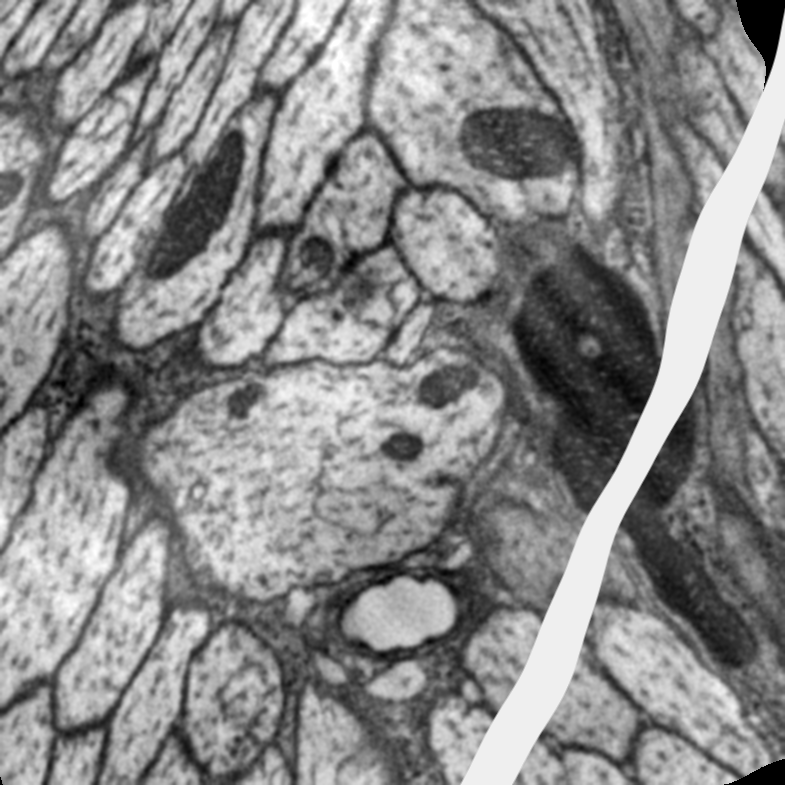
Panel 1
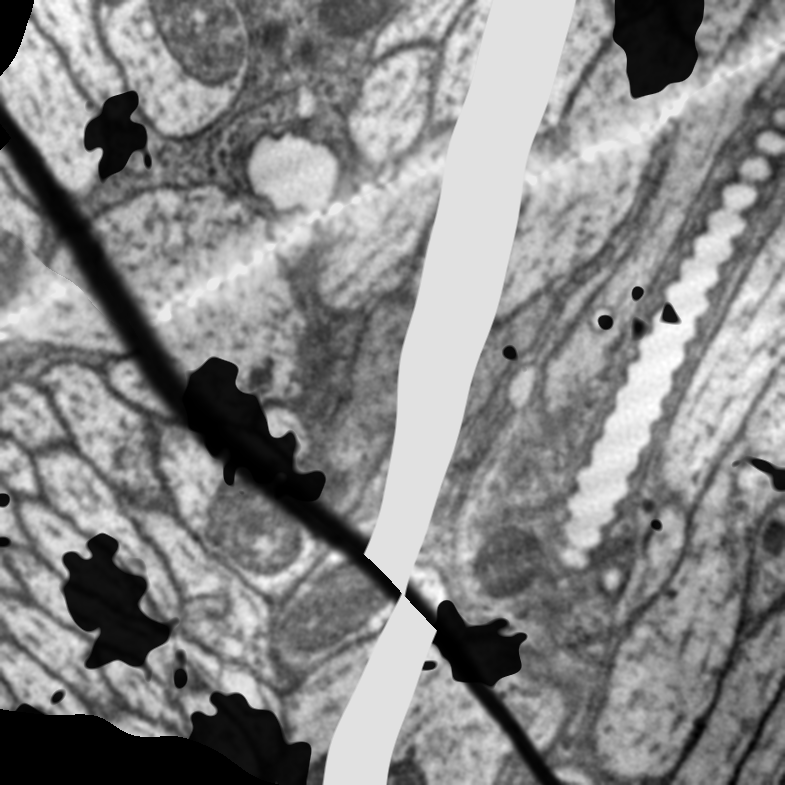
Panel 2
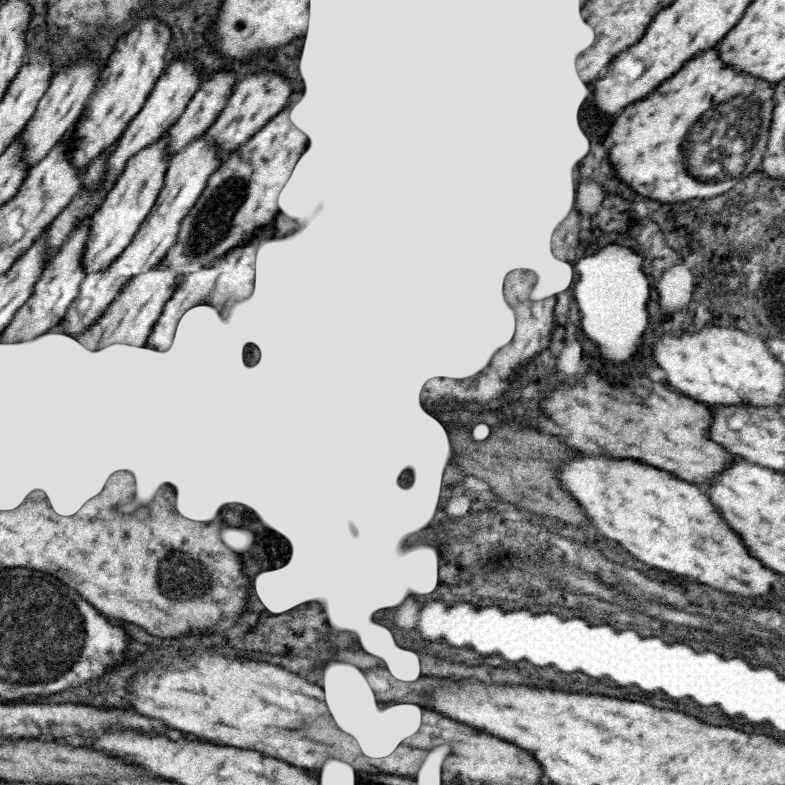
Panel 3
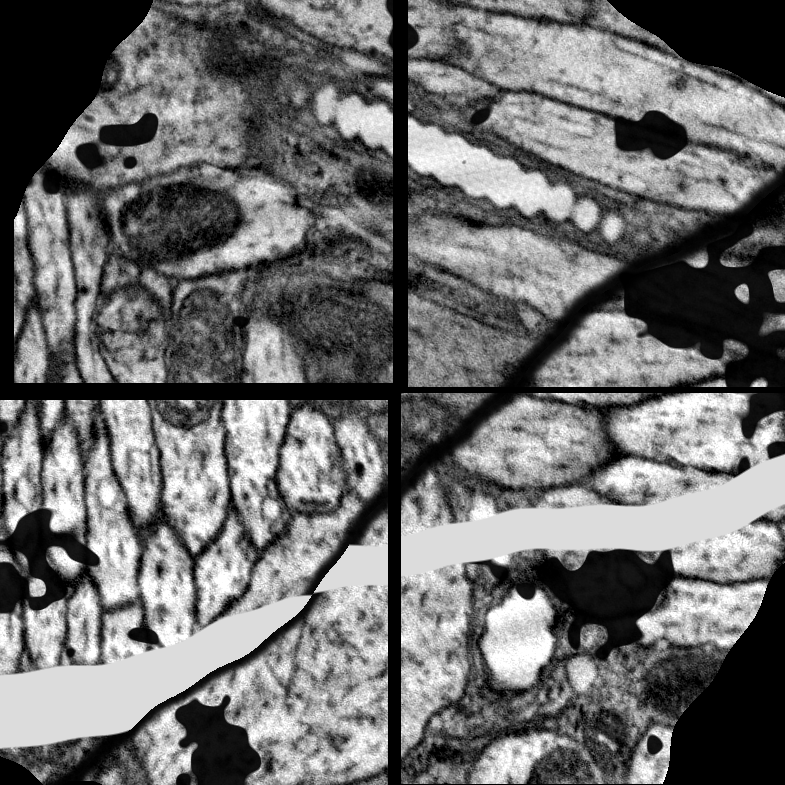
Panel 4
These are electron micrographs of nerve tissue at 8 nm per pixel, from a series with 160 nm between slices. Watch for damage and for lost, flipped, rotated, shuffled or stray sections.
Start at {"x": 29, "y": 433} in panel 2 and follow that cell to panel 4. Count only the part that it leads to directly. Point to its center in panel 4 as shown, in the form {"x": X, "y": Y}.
{"x": 125, "y": 649}

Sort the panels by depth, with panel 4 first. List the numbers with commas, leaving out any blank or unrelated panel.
4, 2, 3, 1

